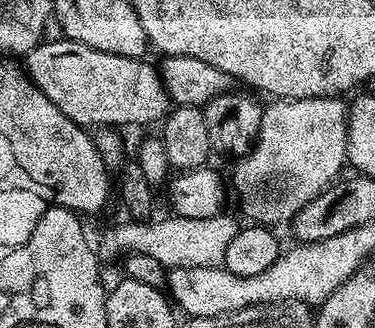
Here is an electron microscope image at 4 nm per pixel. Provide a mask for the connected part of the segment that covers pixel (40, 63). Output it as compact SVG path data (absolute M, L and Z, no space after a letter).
M58 38L41 42L37 47L26 53L25 71L32 83L74 122L84 126L115 126L111 124L151 124L162 121L169 111L169 101L165 86L159 78L159 71L154 63L146 64L146 59L134 60L121 54L105 54L101 50L93 50L93 46L85 46L76 40Z

